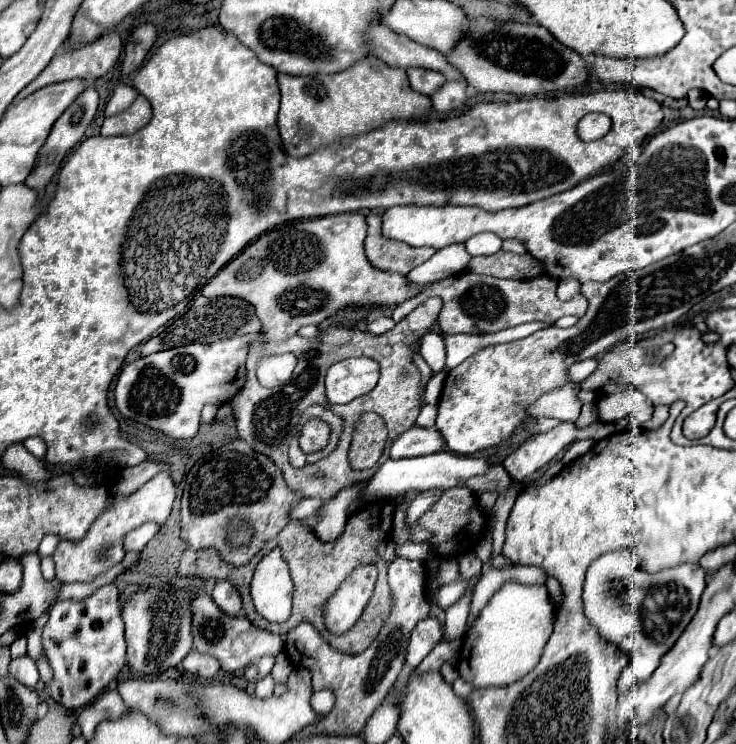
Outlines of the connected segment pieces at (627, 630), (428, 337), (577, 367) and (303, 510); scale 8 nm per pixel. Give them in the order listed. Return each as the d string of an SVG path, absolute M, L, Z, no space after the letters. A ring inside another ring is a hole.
M629 550L607 552L599 556L587 570L587 578L583 586L583 610L585 610L585 618L595 626L595 630L599 632L599 636L603 636L603 640L623 650L635 668L639 668L639 664L641 668L645 666L645 672L641 674L643 678L639 680L647 680L653 674L653 670L659 666L661 656L677 642L677 638L683 634L683 630L695 616L703 588L705 588L705 570L699 564L685 562L651 574L641 568L637 558Z
M434 331L426 333L421 340L421 356L433 372L441 372L446 364L446 350L442 335Z
M595 358L575 362L575 364L571 364L571 366L567 368L567 376L569 376L569 380L571 380L571 382L579 384L579 382L583 382L589 374L593 374L593 372L595 372L597 364L599 364L599 362L597 362Z
M303 498L299 502L295 502L289 510L289 518L291 520L301 520L301 518L311 518L313 512L317 512L317 508L321 508L323 500L321 498Z

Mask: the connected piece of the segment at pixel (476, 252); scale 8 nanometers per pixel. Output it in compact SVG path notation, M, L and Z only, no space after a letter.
M479 234L479 236L473 236L465 242L467 246L467 252L471 256L489 256L489 254L494 254L501 248L501 238L497 238L495 234Z

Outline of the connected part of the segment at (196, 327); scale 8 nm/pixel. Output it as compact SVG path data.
M197 296L191 304L191 308L179 316L177 320L173 320L163 332L159 332L159 336L153 336L151 340L145 342L143 346L143 354L151 354L157 350L169 350L171 346L185 346L191 342L203 342L203 344L211 344L215 340L223 340L223 338L233 338L233 336L243 336L243 334L255 334L261 330L261 322L255 316L253 308L239 298L205 298L205 296Z

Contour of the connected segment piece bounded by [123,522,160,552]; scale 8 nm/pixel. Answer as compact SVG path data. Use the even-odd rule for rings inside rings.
M148 522L133 530L124 539L124 550L126 552L141 552L147 543L159 532L160 525Z

